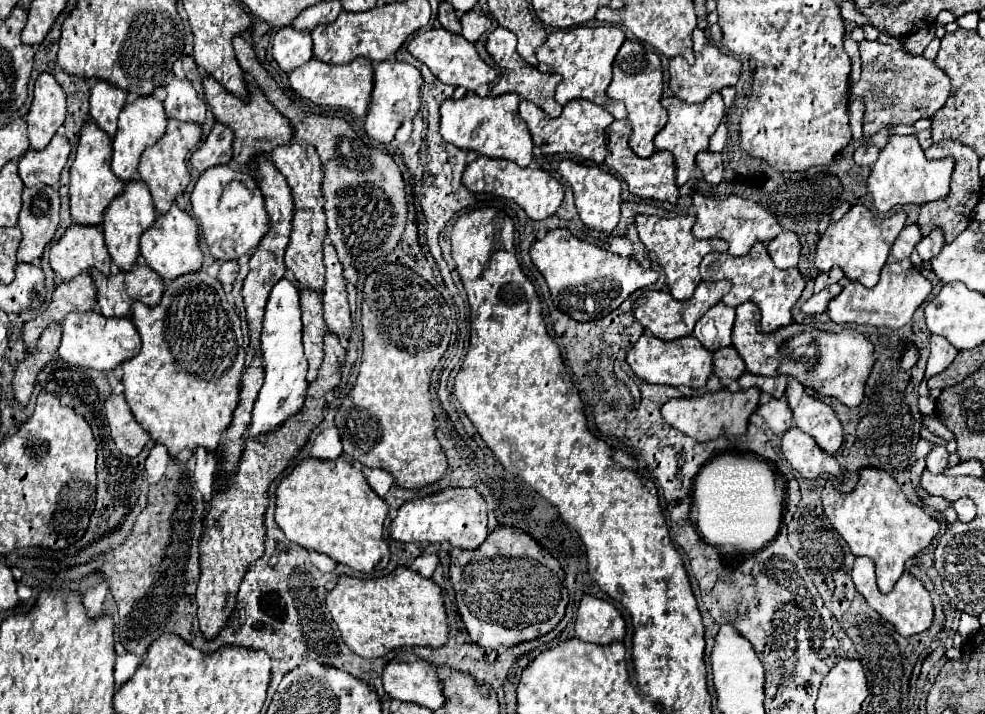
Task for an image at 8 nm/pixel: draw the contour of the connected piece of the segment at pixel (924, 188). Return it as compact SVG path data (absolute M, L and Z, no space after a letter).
M891 135L885 149L881 149L877 163L869 175L869 191L873 195L875 209L887 213L897 205L925 205L949 195L949 181L953 173L953 159L945 157L939 161L929 161L923 155L923 149L917 137Z

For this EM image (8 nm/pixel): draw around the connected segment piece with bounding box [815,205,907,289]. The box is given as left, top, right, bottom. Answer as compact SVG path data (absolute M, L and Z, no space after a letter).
M855 205L851 207L843 219L835 225L829 225L829 229L823 233L823 237L817 243L817 253L815 253L815 265L819 271L827 273L831 271L833 265L841 267L845 277L851 281L859 281L867 289L875 287L879 281L881 267L885 265L891 245L905 227L907 215L903 211L895 213L893 217L879 219L875 217L865 205Z

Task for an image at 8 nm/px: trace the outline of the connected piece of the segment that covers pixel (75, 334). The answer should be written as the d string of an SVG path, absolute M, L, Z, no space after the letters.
M97 311L87 313L71 313L63 321L63 339L59 345L59 357L75 367L87 367L95 371L113 371L123 361L135 357L141 349L139 333L129 317L107 319Z

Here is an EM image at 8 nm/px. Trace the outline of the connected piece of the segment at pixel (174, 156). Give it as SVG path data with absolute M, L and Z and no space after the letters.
M169 119L167 133L163 135L163 139L159 139L157 145L149 147L143 153L141 163L139 163L139 177L149 187L153 203L155 203L155 211L159 215L169 211L169 207L177 201L177 197L187 189L187 185L191 181L191 173L187 169L187 159L189 159L191 151L197 149L199 141L201 141L201 127L199 125L177 123L177 119Z

